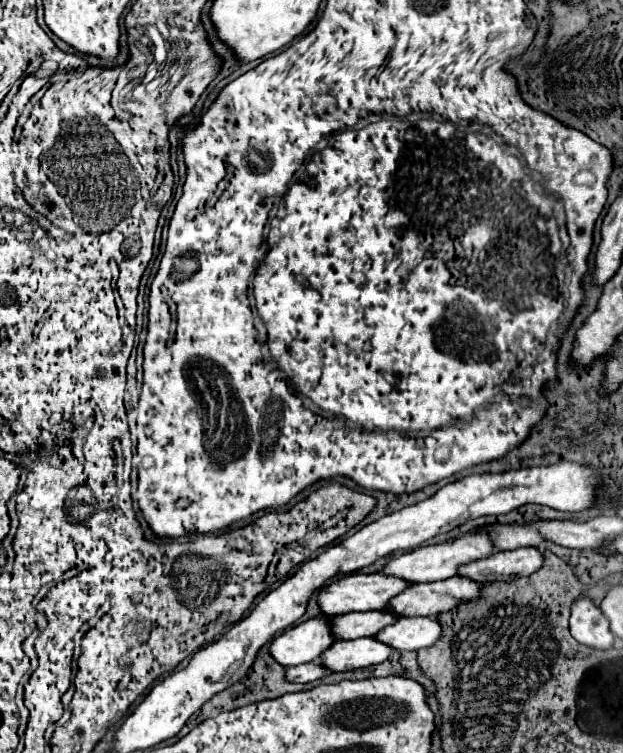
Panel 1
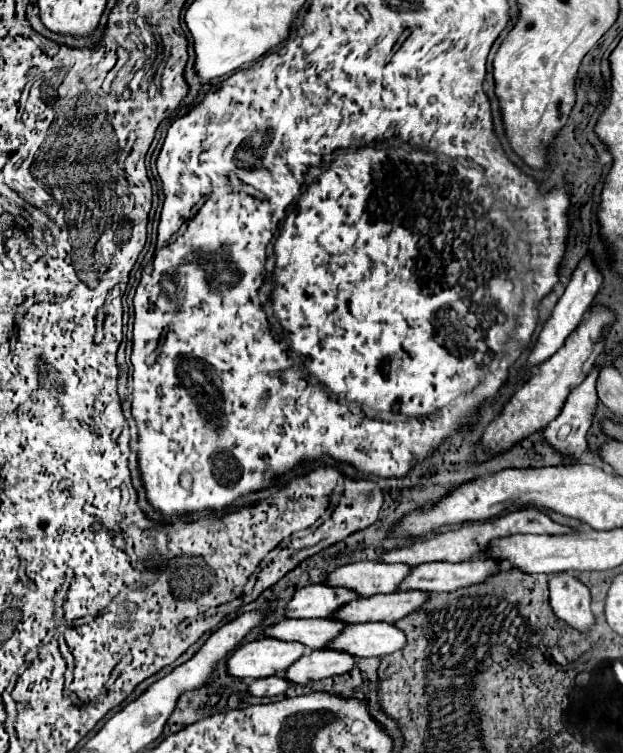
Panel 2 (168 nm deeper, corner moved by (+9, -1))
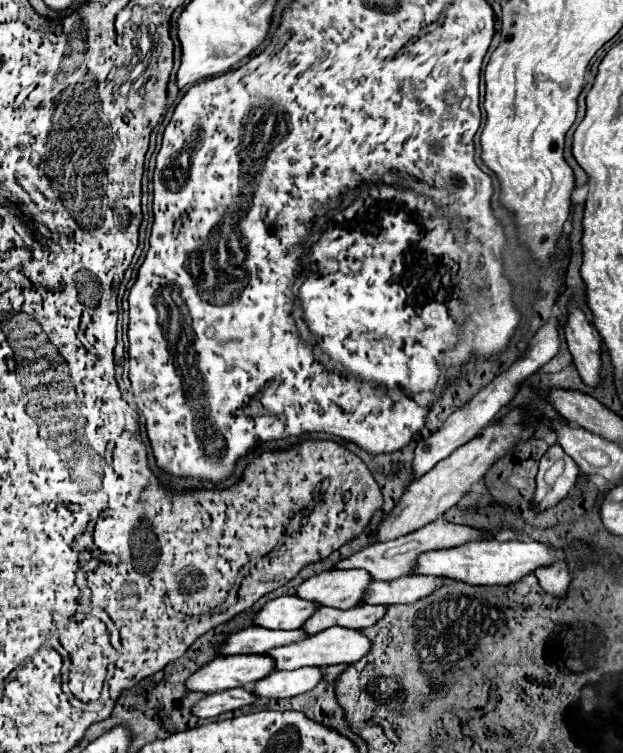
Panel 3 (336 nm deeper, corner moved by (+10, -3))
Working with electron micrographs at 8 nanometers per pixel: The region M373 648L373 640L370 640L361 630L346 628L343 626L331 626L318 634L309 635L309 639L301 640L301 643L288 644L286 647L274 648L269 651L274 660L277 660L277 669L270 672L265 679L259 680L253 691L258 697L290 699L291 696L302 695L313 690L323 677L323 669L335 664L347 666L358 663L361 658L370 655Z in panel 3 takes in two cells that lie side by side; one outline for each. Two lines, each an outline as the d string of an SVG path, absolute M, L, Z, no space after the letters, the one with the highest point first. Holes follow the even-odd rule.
M331 626L318 634L309 635L309 639L301 640L301 643L288 644L286 647L274 648L269 651L274 660L277 660L278 670L296 670L303 666L327 667L335 664L346 664L347 666L358 663L361 658L370 655L373 648L373 640L370 640L361 630L346 628L343 626Z
M303 666L296 670L278 670L270 672L265 679L259 680L253 691L258 697L290 699L313 690L323 677L323 667Z

